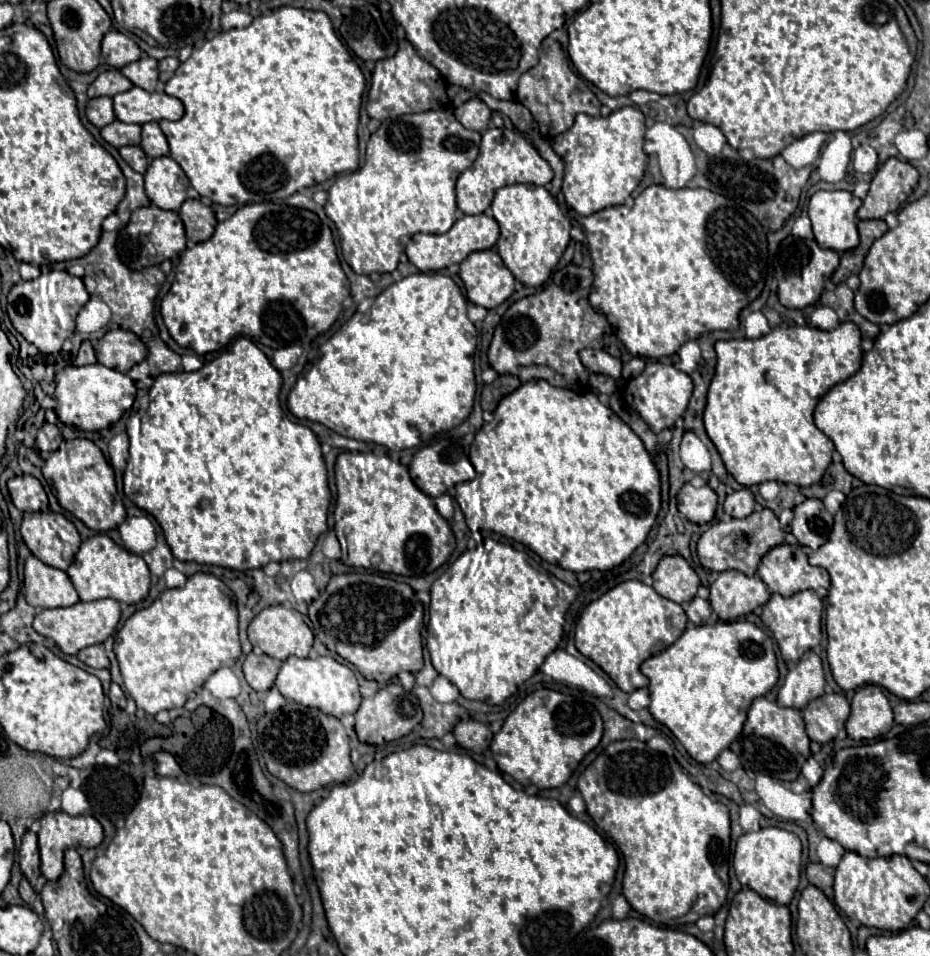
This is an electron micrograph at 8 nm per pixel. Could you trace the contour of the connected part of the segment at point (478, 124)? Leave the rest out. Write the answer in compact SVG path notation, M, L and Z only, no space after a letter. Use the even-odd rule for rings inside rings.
M470 98L454 110L456 120L468 130L486 130L490 122L490 108L480 98Z

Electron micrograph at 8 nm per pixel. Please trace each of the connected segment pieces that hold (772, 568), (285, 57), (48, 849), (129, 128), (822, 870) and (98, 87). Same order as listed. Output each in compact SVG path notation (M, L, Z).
M778 544L760 562L758 576L770 592L792 596L800 590L830 586L830 576L820 566L810 566L800 544Z
M282 6L268 16L254 18L252 24L246 28L234 28L234 30L218 32L212 40L206 40L202 46L194 48L192 56L176 68L174 76L164 86L164 92L168 96L178 98L184 104L186 112L176 122L160 120L160 128L164 132L164 136L168 138L170 158L180 164L180 168L184 170L184 174L190 180L190 186L200 196L206 196L214 204L222 204L222 206L244 206L250 202L278 202L278 200L292 196L294 192L298 192L302 188L310 188L314 184L330 180L336 174L358 170L358 136L356 136L356 130L358 130L358 118L360 118L364 88L366 88L364 74L358 68L358 64L352 62L348 48L338 40L328 14L292 8L292 6Z
M50 812L40 820L40 832L38 832L38 848L40 848L40 870L48 880L58 880L64 866L62 866L62 856L66 848L96 848L104 838L102 826L96 818L92 816L70 816L66 812Z
M114 120L112 124L108 124L100 130L100 136L114 148L120 148L120 146L138 146L140 132L142 132L142 128L138 124L124 124L120 120Z
M808 864L806 866L808 882L814 884L816 888L820 888L820 890L832 886L832 876L834 876L834 868L826 868L822 864Z
M110 68L88 86L88 98L98 98L98 96L116 96L120 92L126 92L132 88L132 82L122 76L116 68Z

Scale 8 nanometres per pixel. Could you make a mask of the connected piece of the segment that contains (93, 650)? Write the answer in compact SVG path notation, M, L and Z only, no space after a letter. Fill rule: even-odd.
M102 644L82 648L78 652L78 660L84 662L86 666L92 666L92 668L108 668L110 666L110 662L108 662L108 658L104 654L104 646Z

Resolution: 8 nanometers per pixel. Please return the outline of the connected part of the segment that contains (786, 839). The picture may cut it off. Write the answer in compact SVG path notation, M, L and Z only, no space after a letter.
M760 828L738 838L734 852L734 872L744 888L754 890L774 904L790 904L800 882L800 856L802 844L796 834L782 828Z

